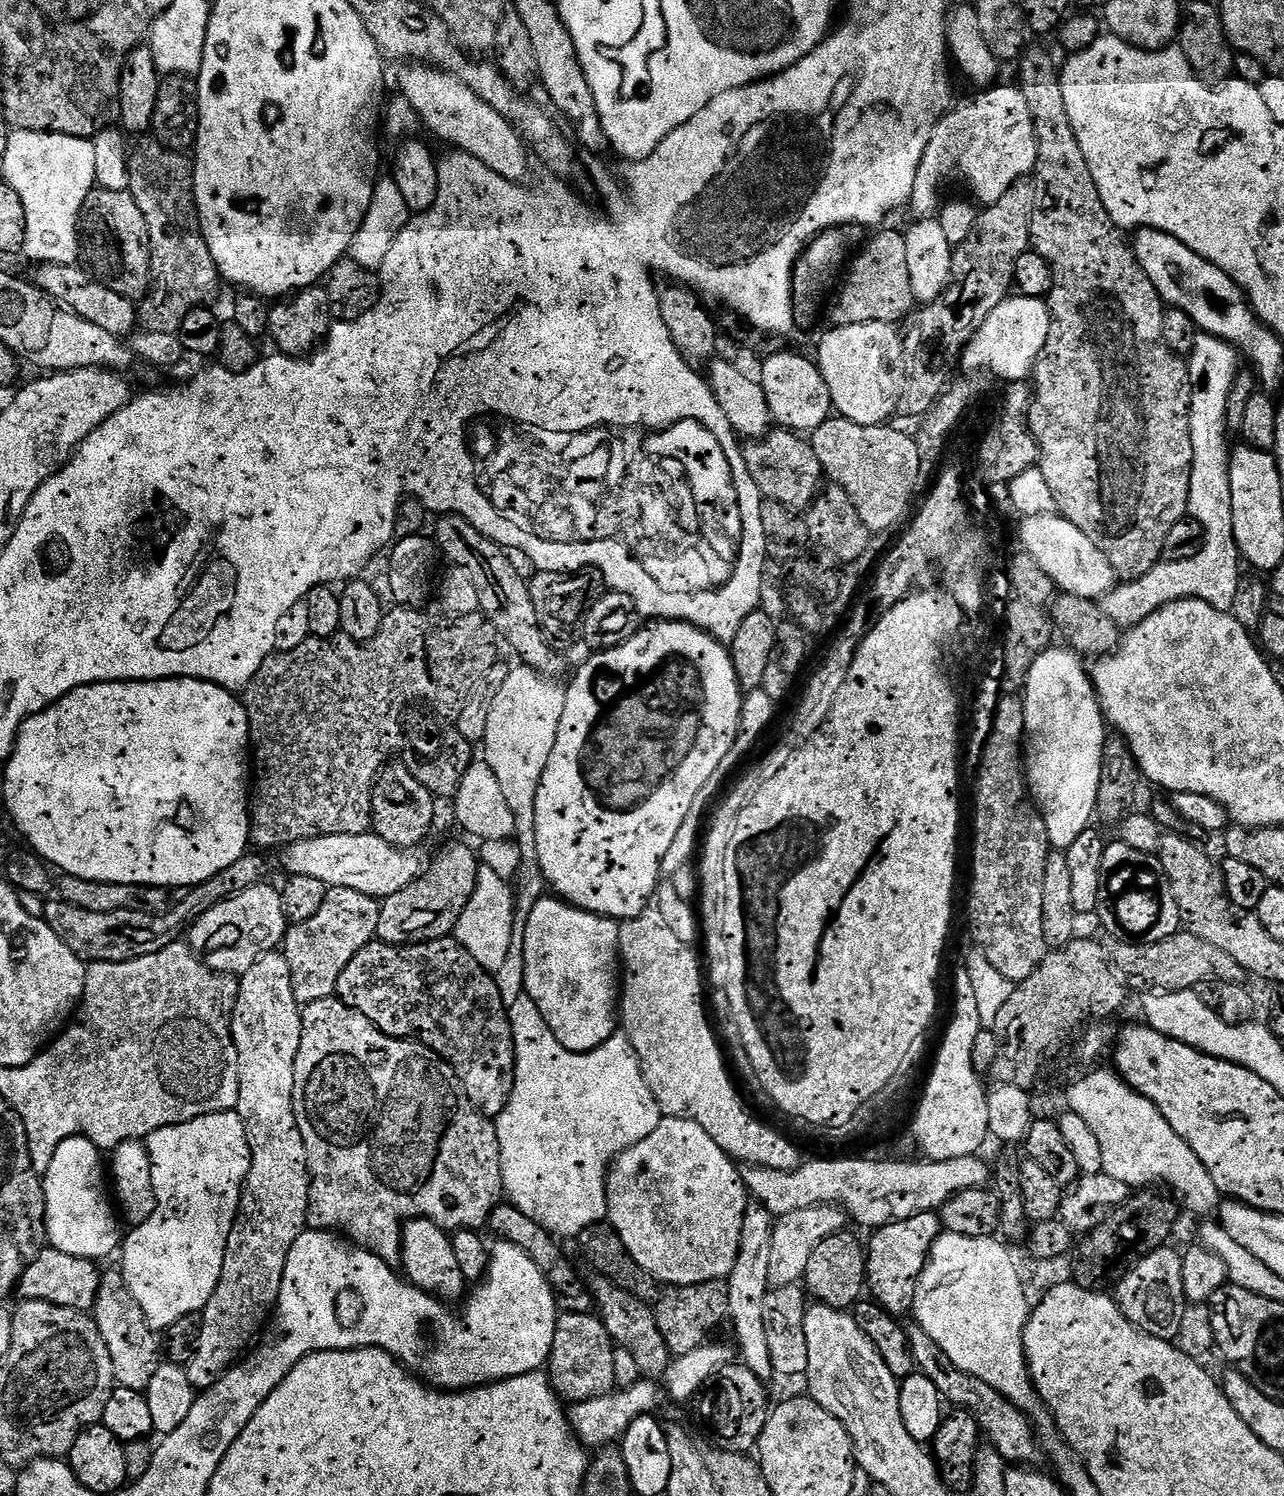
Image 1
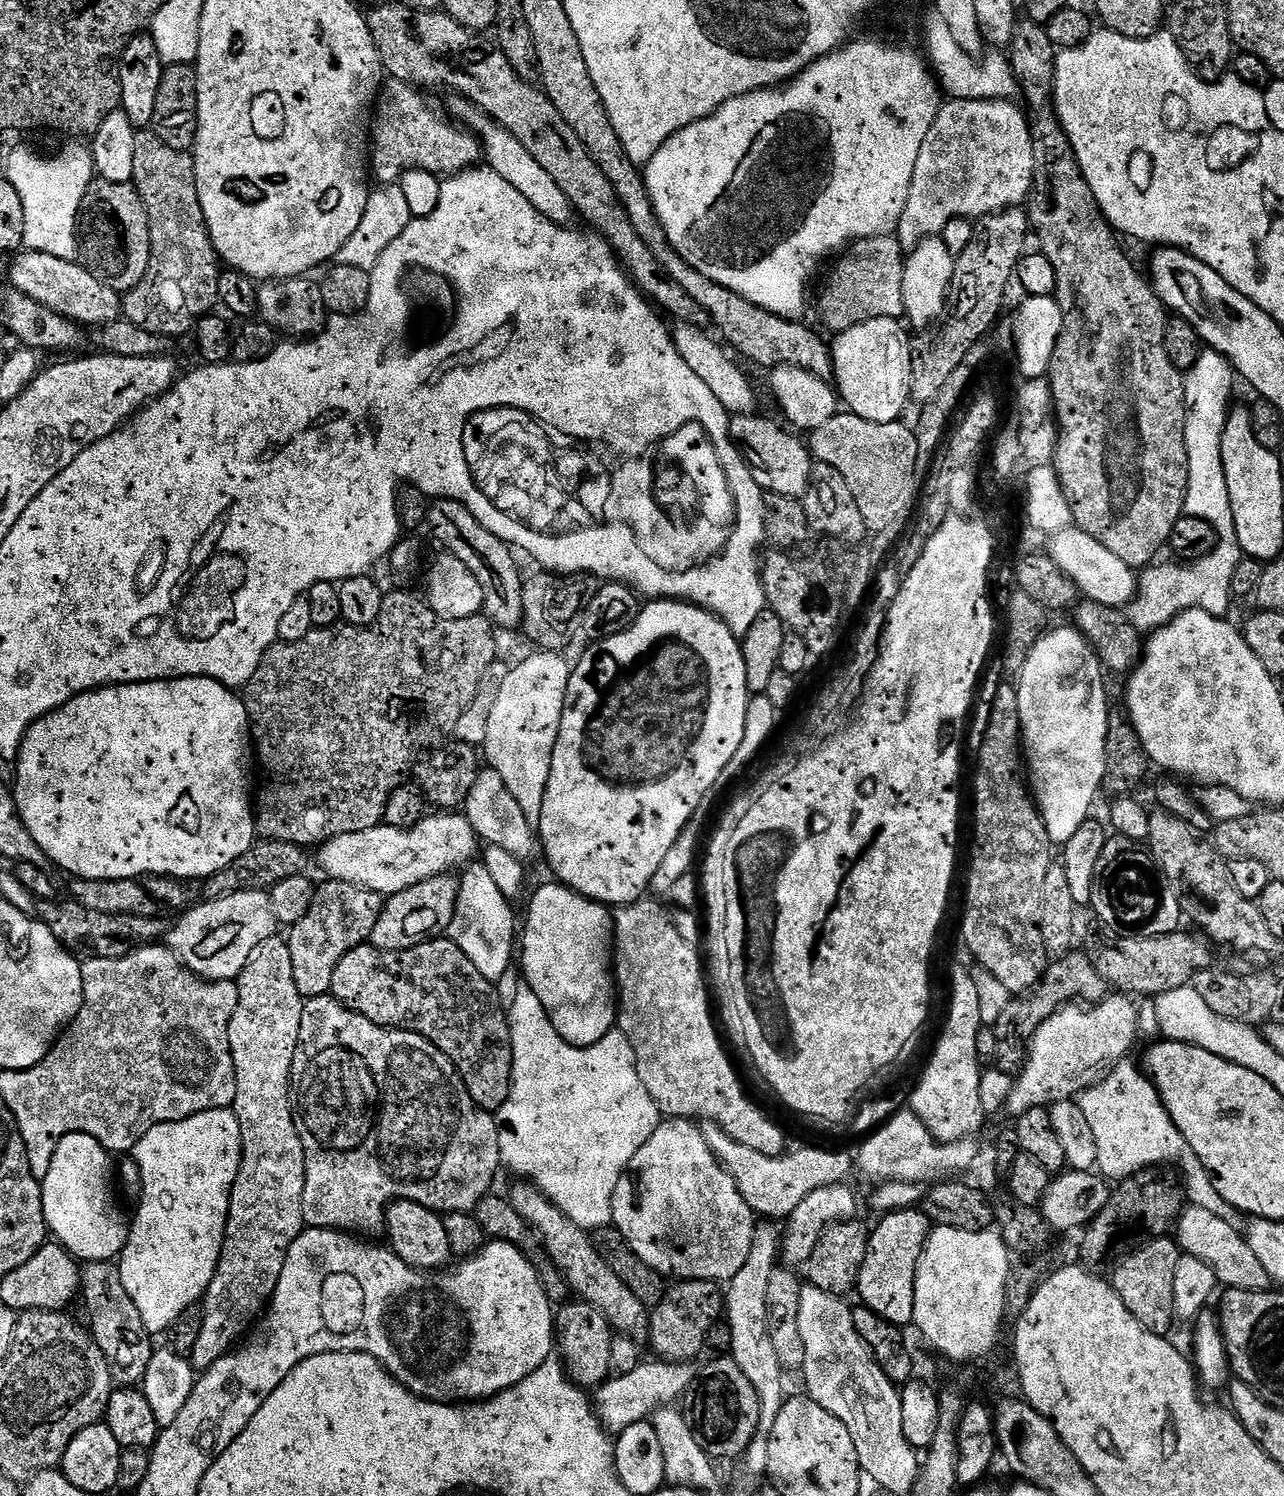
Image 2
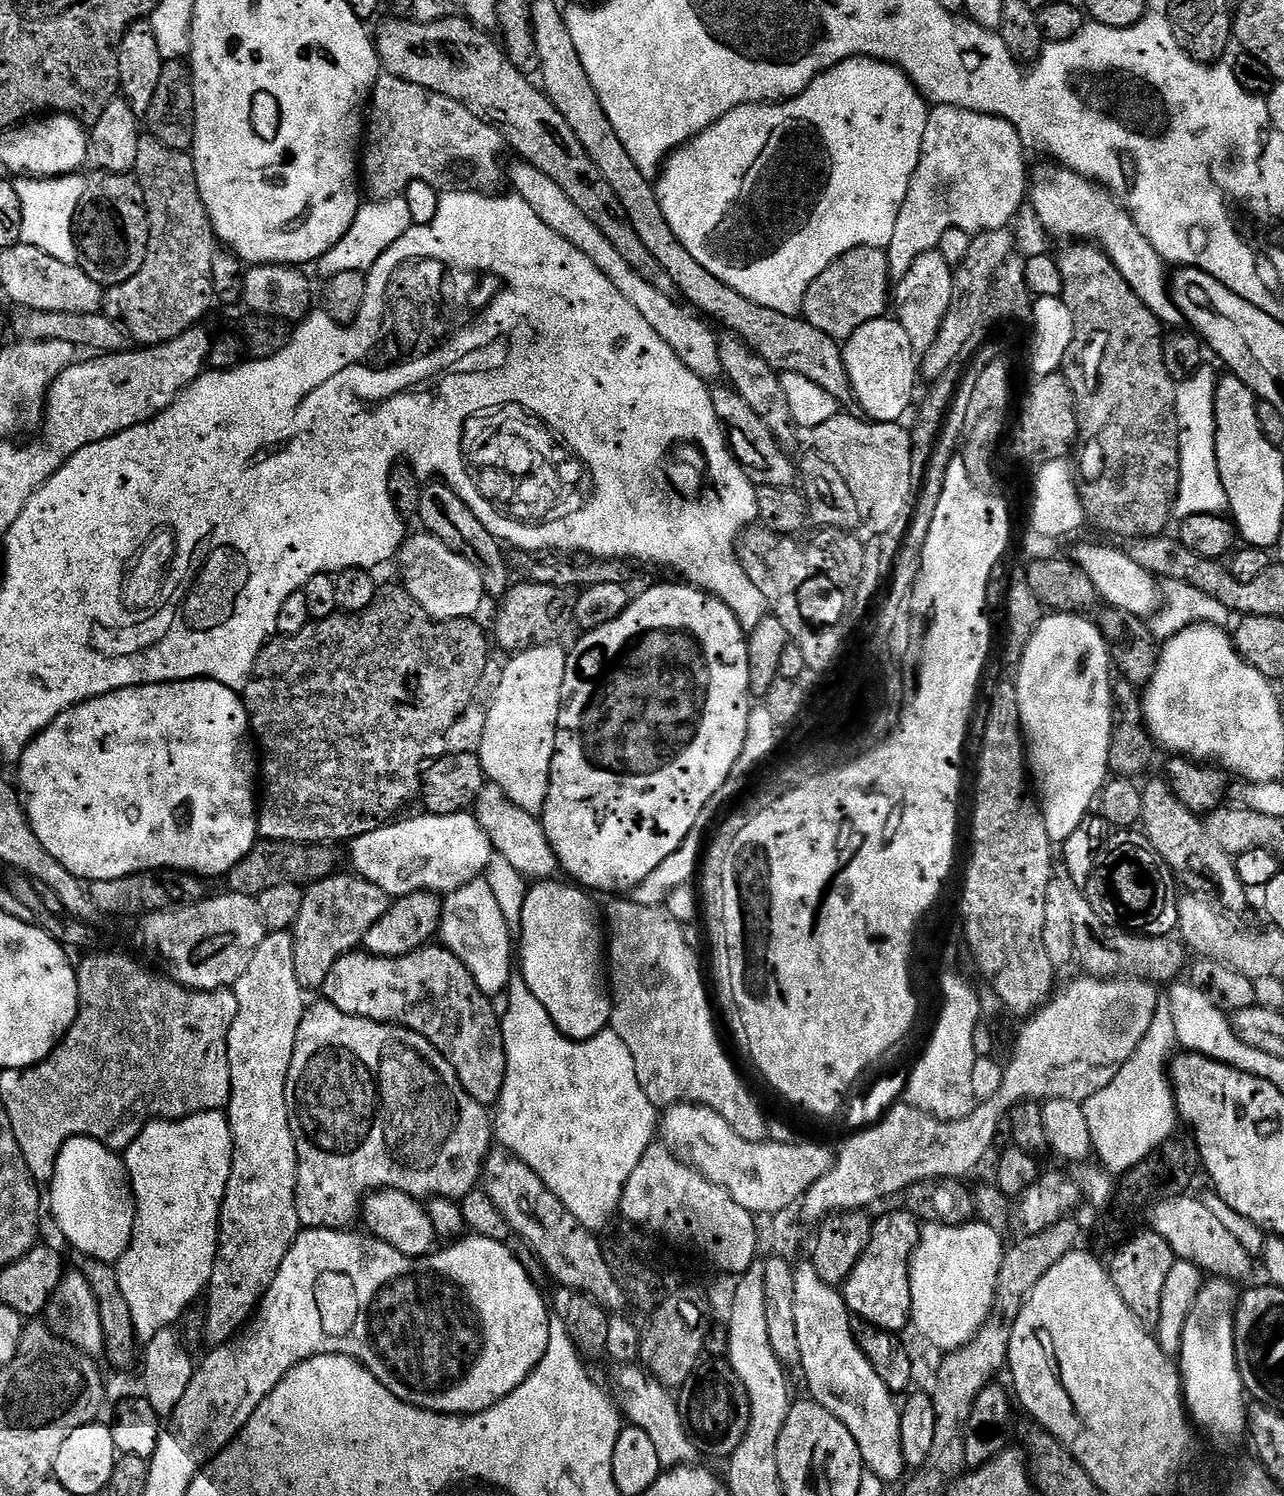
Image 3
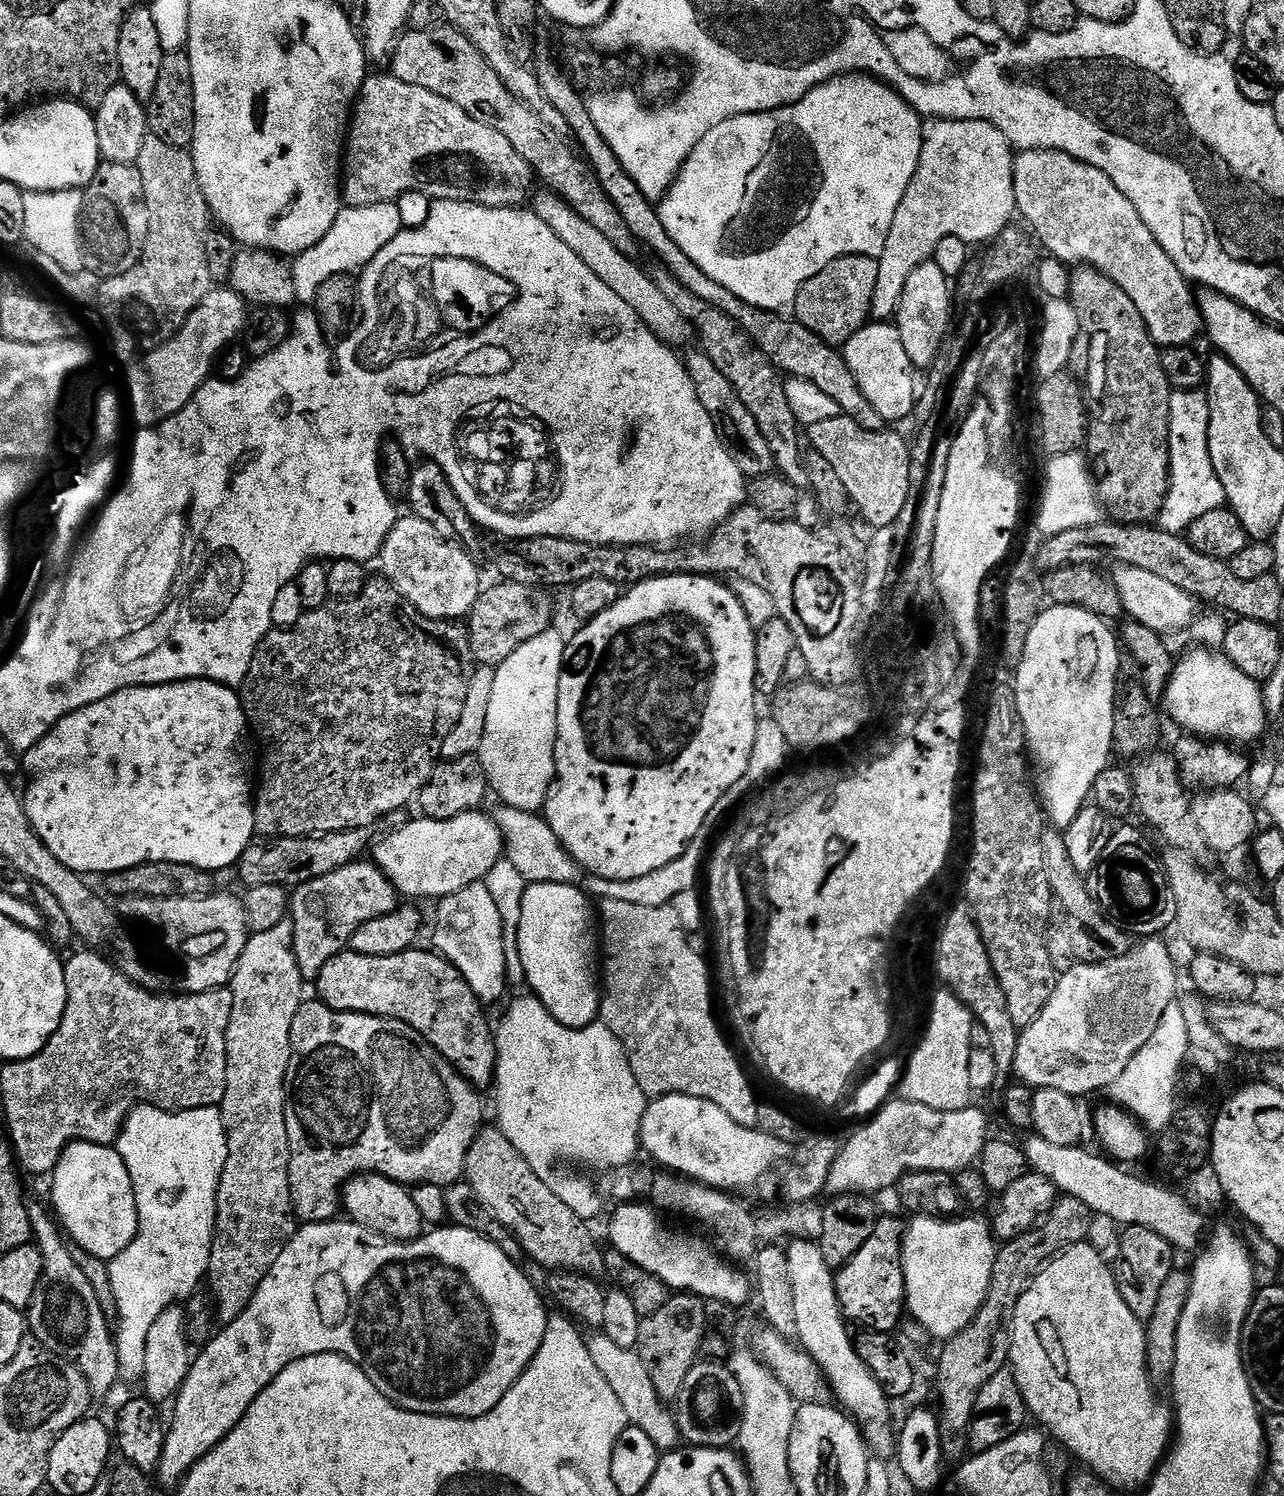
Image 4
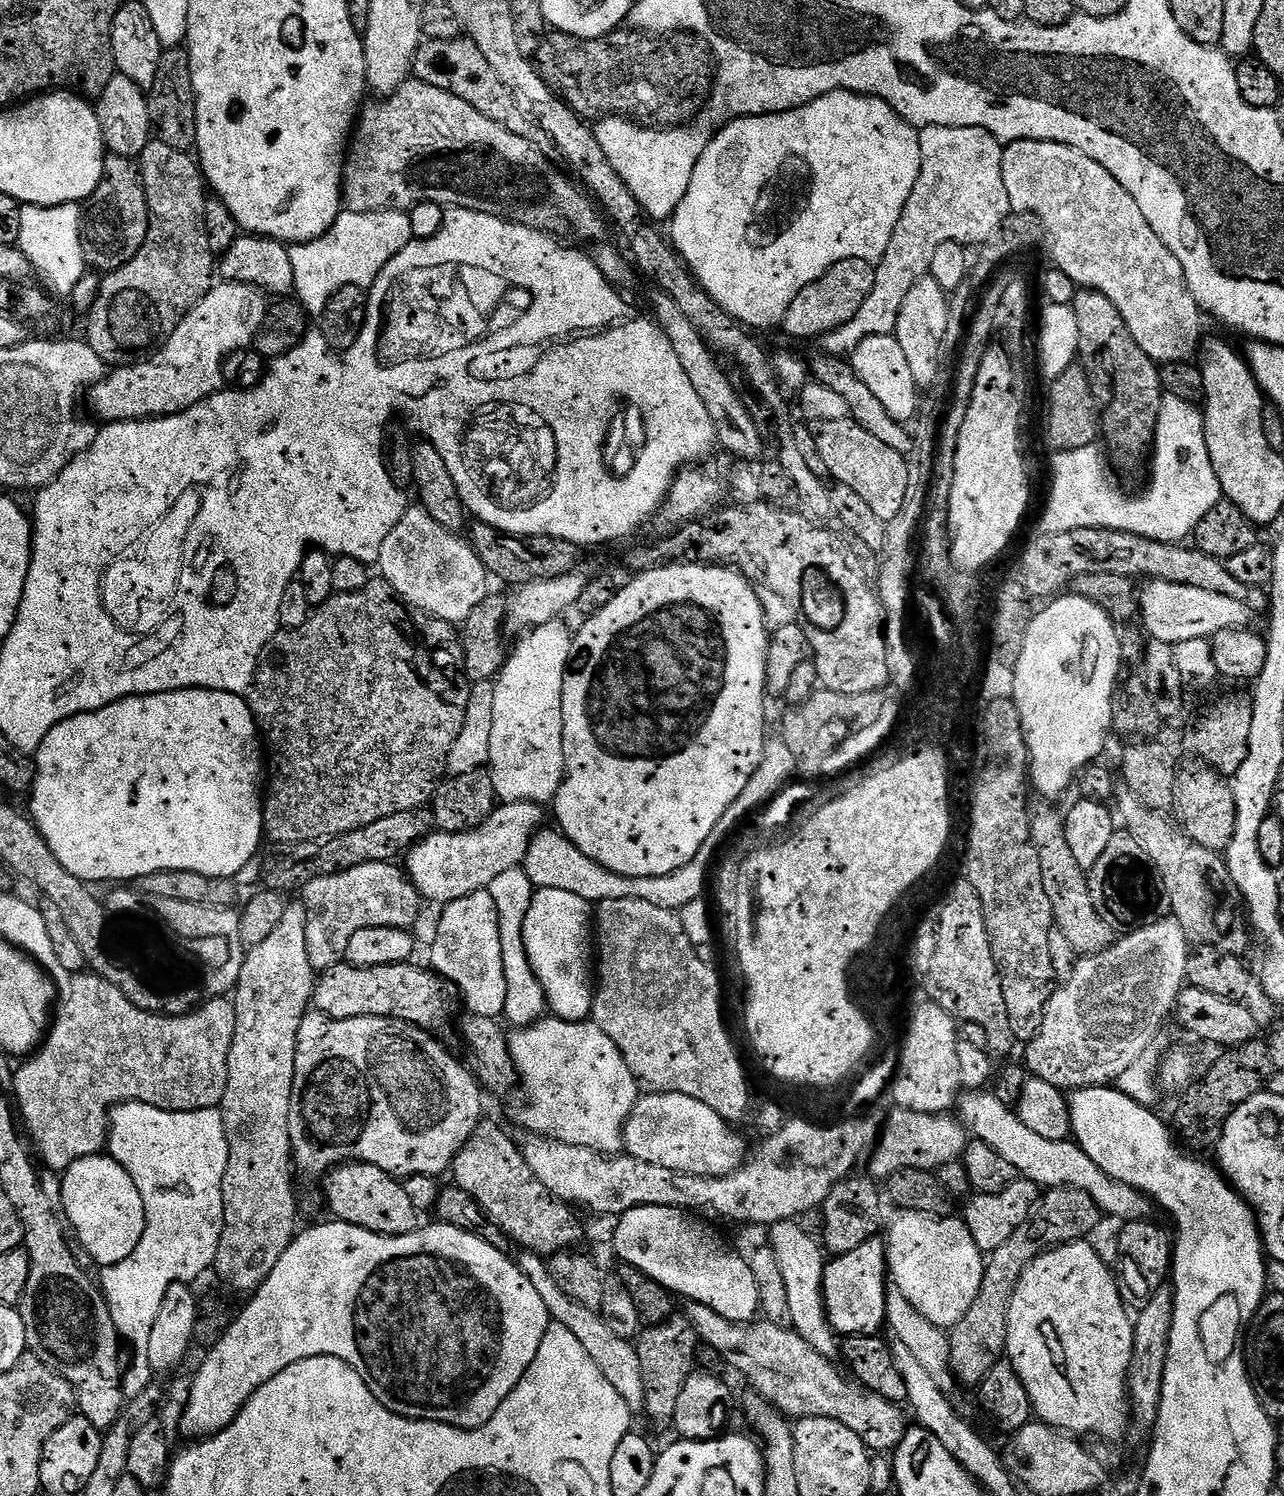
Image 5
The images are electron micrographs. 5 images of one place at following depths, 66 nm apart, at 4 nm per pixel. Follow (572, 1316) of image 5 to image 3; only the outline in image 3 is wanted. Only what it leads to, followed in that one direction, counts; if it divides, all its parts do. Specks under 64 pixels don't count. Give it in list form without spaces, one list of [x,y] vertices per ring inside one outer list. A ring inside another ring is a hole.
[[[620,1366],[615,1369],[616,1384],[624,1395],[622,1412],[627,1423],[633,1428],[641,1428],[651,1439],[658,1453],[661,1469],[692,1466],[697,1463],[696,1444],[690,1438],[686,1426],[682,1422],[682,1414],[677,1397],[669,1389],[660,1384],[654,1377],[640,1366]]]

